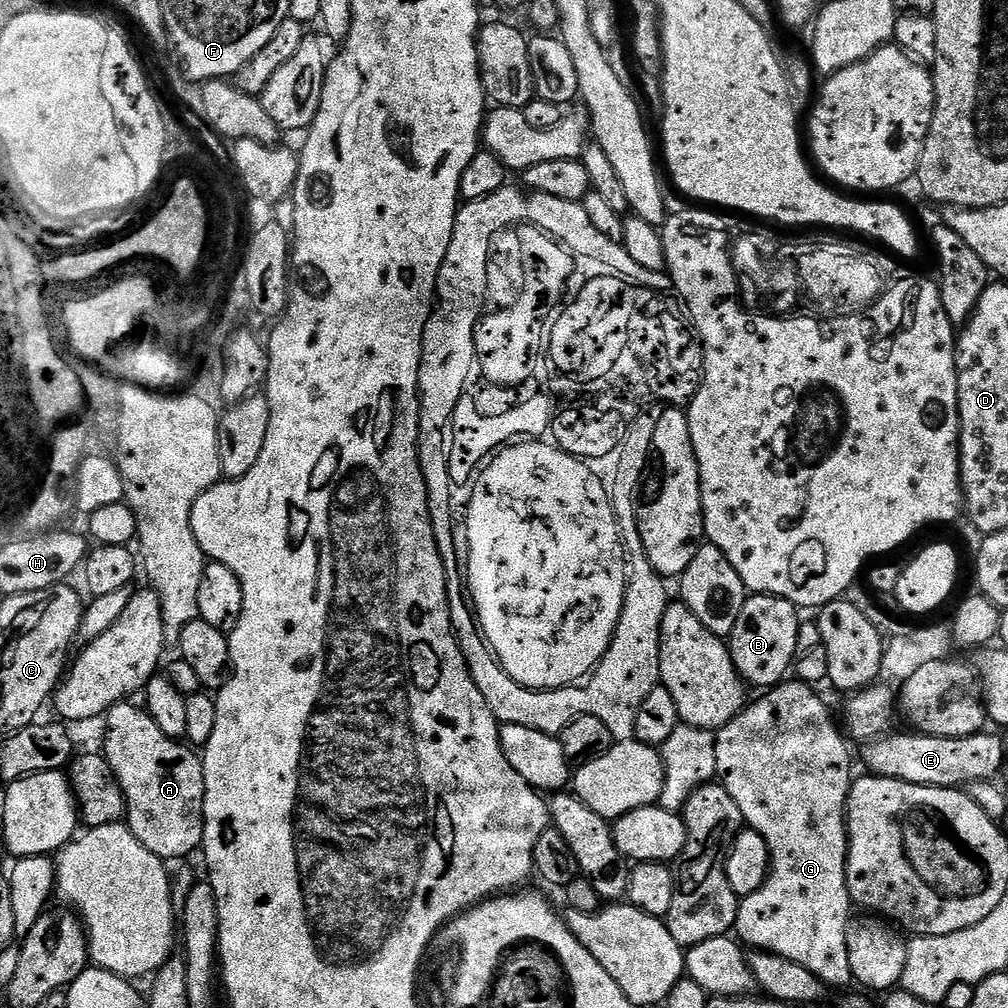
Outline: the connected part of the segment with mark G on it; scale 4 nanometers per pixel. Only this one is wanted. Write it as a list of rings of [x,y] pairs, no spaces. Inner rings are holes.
[[[785,682],[782,684],[777,684],[775,688],[769,688],[763,693],[764,696],[761,700],[756,700],[747,705],[743,712],[740,712],[733,718],[733,720],[728,723],[724,728],[719,729],[715,733],[716,738],[716,776],[722,781],[724,789],[730,794],[730,798],[734,798],[734,802],[738,802],[738,810],[742,810],[744,815],[744,823],[747,827],[753,828],[758,834],[762,834],[762,838],[766,842],[766,846],[770,850],[770,856],[772,858],[772,867],[766,878],[766,882],[762,887],[759,888],[754,894],[743,897],[740,901],[740,909],[738,910],[738,918],[736,919],[735,931],[739,932],[768,932],[768,944],[766,944],[767,951],[775,952],[777,956],[782,958],[790,958],[794,962],[798,962],[802,966],[806,966],[806,970],[810,970],[814,974],[818,974],[820,979],[824,981],[825,985],[831,986],[832,984],[836,988],[844,988],[847,984],[851,985],[853,983],[852,978],[852,967],[850,966],[850,958],[848,957],[848,925],[850,923],[850,917],[854,912],[854,905],[852,903],[852,895],[848,892],[848,795],[852,789],[852,781],[854,779],[854,773],[852,773],[852,752],[848,749],[849,741],[846,739],[845,733],[842,731],[840,733],[840,728],[838,725],[832,721],[832,712],[830,709],[824,705],[824,700],[819,696],[817,689],[810,684],[801,684],[799,682]]]

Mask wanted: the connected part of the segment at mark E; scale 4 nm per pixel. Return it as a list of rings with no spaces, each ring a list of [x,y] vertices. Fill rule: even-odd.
[[[889,734],[865,743],[864,764],[873,776],[910,782],[931,788],[958,788],[971,786],[979,780],[997,779],[1004,764],[1004,744],[996,736],[981,734],[966,738],[942,738],[941,736],[896,736]]]

